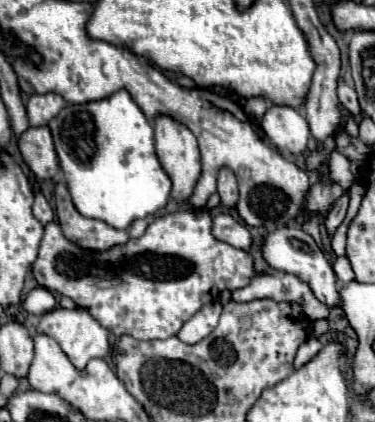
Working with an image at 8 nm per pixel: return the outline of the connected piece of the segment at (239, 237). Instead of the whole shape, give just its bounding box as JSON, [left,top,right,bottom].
[213,212,253,250]

